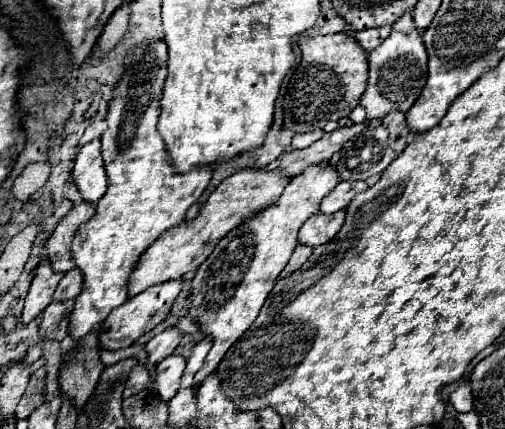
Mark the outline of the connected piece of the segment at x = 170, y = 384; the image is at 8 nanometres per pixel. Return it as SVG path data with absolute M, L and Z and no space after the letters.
M170 355L156 365L156 377L152 387L164 401L170 401L170 397L174 397L174 393L178 391L184 367L186 359L180 355Z

